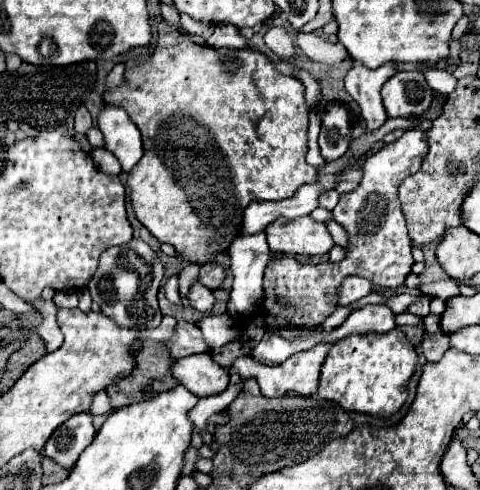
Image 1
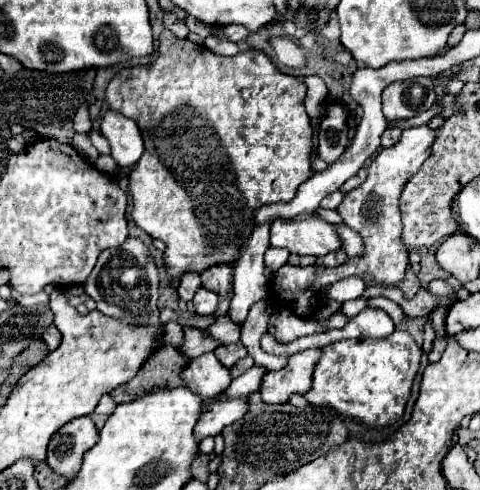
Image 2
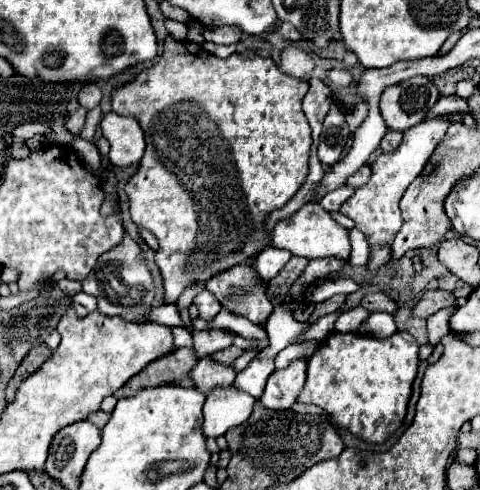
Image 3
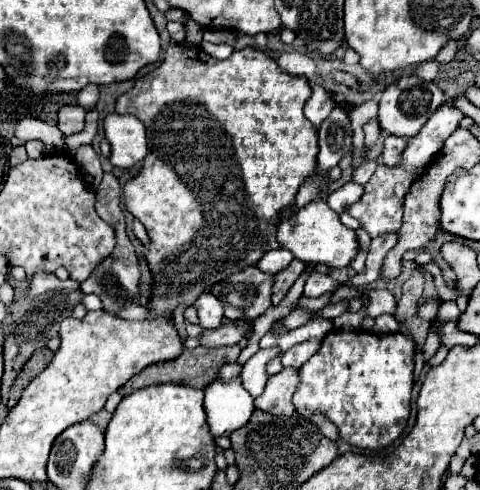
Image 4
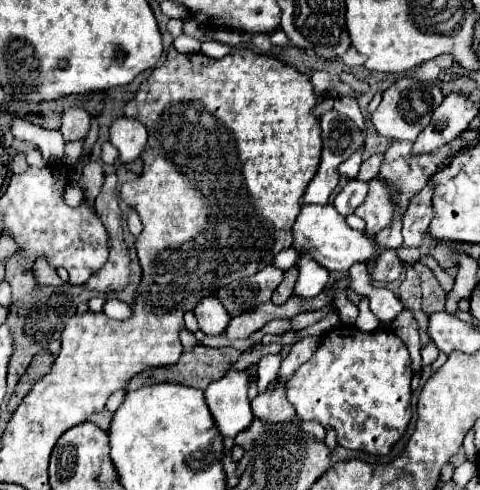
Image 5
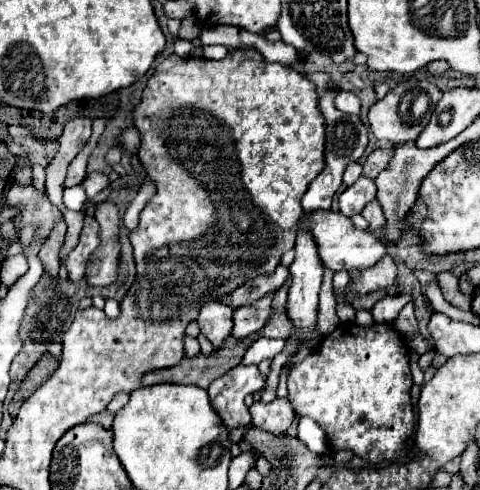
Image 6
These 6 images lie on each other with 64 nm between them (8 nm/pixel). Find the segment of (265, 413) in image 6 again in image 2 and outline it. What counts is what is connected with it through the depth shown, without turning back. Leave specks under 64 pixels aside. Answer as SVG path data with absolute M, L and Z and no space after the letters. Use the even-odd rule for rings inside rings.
M312 348L288 358L282 370L268 370L260 382L262 400L268 404L288 402L290 394L306 394L312 388L312 376L322 350Z

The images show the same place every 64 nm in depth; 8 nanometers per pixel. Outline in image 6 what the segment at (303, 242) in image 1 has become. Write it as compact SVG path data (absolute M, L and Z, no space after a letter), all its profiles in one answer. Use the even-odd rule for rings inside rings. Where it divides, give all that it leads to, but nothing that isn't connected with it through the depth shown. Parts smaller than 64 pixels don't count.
M316 210L316 212L304 214L298 222L298 230L308 230L312 234L324 268L330 268L332 272L352 270L352 268L366 270L386 254L386 244L380 238L376 238L370 230L358 230L350 222L350 218L334 210Z

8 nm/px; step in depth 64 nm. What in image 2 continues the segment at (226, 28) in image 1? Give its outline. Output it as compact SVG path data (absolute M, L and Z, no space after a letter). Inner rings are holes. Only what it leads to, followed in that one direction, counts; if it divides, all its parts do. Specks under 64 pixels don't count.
M210 36L204 40L204 46L216 54L222 54L222 56L234 56L240 52L238 44L232 42L232 40L226 40L226 38L218 38L218 36Z

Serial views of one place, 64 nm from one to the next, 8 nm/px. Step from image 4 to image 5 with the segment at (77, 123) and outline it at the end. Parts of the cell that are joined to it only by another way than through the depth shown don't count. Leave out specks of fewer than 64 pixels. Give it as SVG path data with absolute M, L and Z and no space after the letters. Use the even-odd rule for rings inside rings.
M68 108L62 112L62 136L66 142L70 140L80 140L88 134L90 130L90 120L88 120L88 112L82 108Z

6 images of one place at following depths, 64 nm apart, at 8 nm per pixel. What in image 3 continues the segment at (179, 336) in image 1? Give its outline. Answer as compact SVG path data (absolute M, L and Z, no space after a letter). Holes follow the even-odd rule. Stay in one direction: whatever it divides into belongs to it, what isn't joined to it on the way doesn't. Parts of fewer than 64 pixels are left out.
M202 330L202 332L192 332L194 346L192 350L196 352L198 358L204 358L206 354L218 352L222 348L228 348L232 344L230 336L224 330Z

